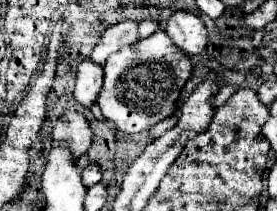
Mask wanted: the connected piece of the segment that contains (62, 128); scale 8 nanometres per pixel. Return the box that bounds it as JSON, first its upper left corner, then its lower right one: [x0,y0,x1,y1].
[52,112,92,160]

